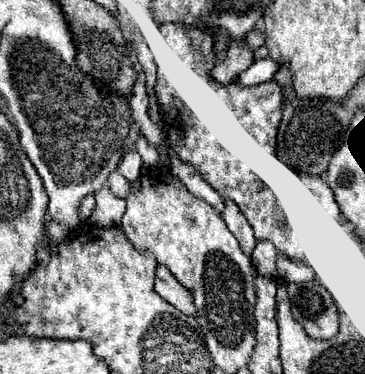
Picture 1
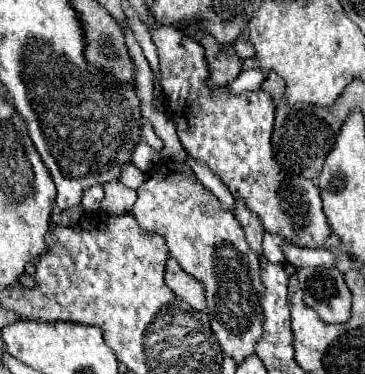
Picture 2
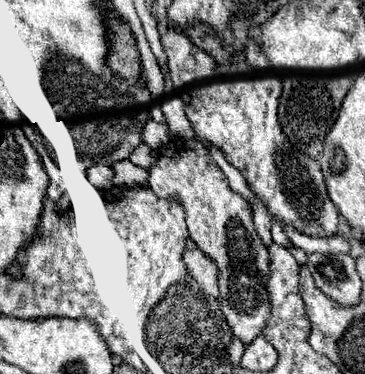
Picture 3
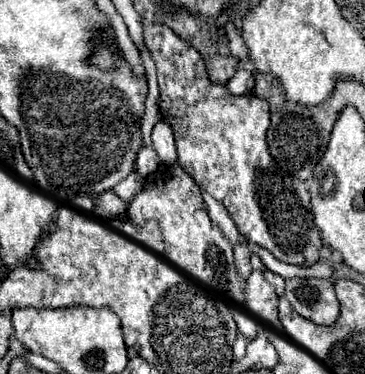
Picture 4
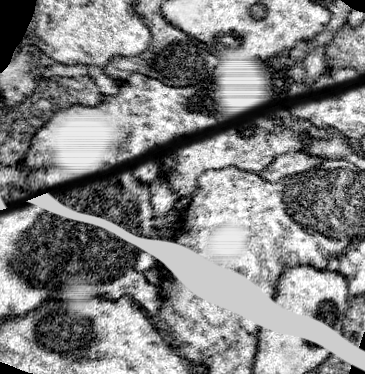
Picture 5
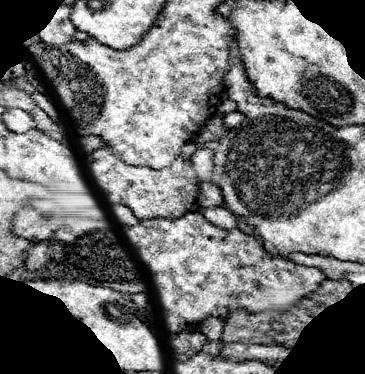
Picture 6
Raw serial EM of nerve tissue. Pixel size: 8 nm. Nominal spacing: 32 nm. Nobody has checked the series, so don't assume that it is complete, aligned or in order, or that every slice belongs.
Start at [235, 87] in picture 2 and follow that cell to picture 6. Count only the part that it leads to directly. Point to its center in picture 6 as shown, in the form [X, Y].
[209, 328]

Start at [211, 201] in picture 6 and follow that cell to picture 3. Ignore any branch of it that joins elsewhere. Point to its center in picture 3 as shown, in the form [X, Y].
[155, 135]

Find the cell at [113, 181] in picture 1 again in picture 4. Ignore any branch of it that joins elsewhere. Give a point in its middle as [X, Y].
[128, 189]

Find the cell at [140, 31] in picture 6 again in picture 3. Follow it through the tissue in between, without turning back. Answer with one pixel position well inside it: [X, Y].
[65, 353]

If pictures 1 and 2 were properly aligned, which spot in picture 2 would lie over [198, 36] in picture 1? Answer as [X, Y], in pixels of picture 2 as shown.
[189, 45]

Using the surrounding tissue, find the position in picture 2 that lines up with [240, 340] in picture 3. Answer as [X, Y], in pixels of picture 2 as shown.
[232, 354]

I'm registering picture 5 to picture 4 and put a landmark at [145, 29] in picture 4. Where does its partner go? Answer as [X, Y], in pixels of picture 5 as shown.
[32, 161]

